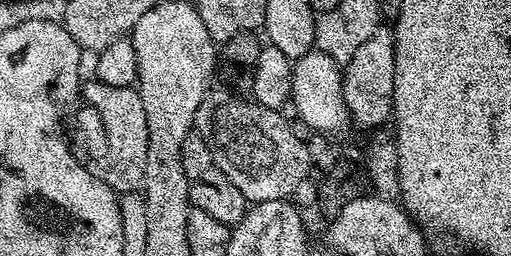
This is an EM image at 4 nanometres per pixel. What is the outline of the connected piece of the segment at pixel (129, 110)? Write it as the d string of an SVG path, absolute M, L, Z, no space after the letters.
M92 78L83 85L82 92L92 92L91 103L100 104L100 108L104 108L104 124L108 124L108 136L112 136L112 164L104 168L108 185L118 194L137 191L144 183L148 145L146 109L142 106L139 91L135 87L106 85Z

